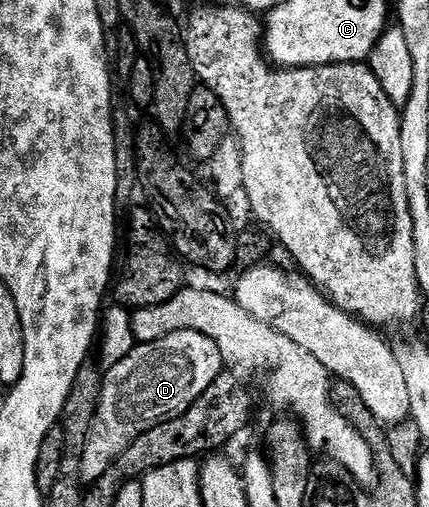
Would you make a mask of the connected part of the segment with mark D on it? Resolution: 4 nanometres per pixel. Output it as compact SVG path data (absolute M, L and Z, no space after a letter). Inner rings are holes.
M193 329L181 330L168 336L162 336L148 344L136 343L128 356L117 361L113 367L106 369L102 377L103 392L99 399L99 409L81 456L80 481L100 481L104 473L111 468L112 462L120 457L129 446L161 420L169 420L172 416L185 414L193 402L197 402L205 394L205 390L216 387L219 371L225 363L224 353L205 333L194 332Z

